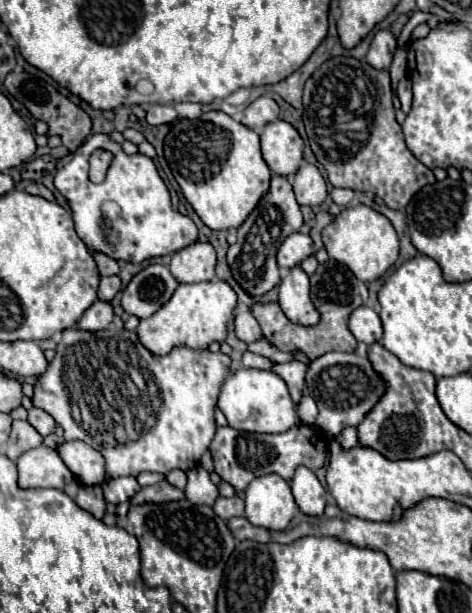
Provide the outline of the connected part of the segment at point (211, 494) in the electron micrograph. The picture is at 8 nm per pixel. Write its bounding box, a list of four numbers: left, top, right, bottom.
[186,467,218,505]

